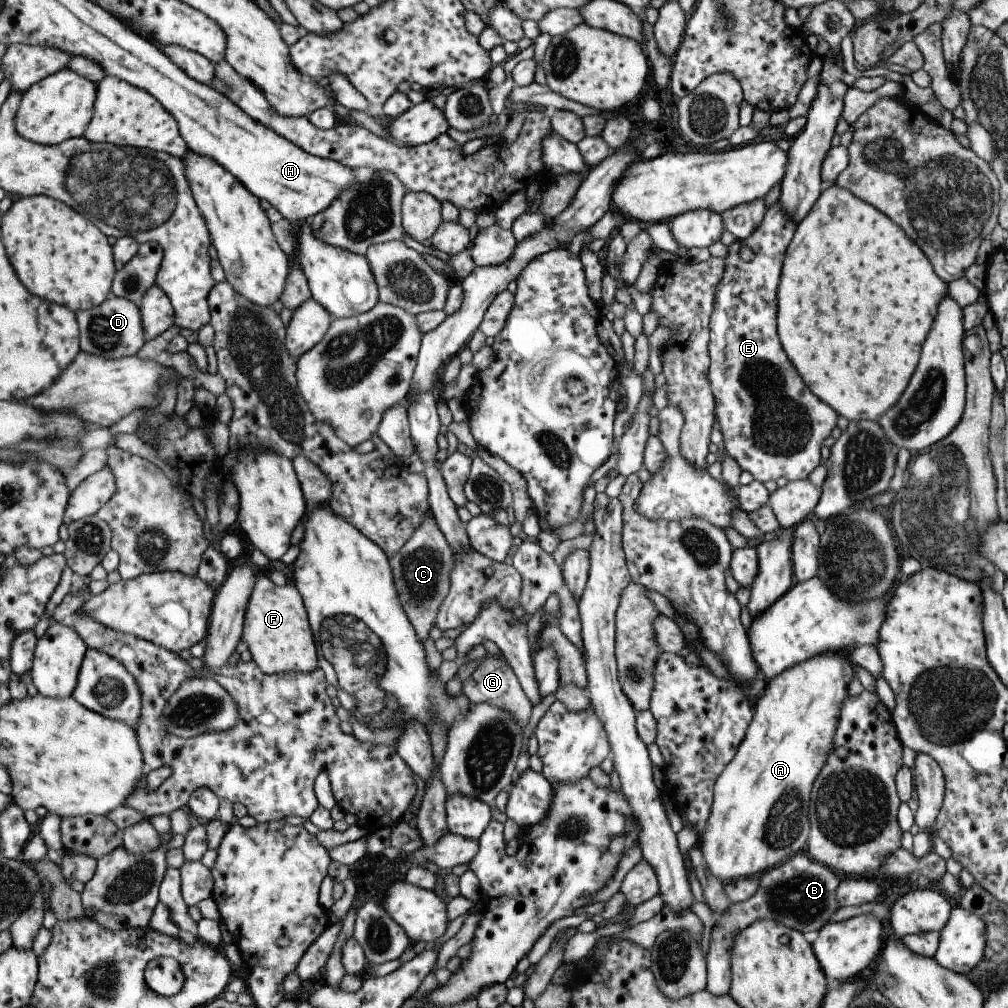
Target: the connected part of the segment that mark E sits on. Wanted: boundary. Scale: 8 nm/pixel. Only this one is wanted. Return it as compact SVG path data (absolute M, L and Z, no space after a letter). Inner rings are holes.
M775 201L768 208L764 209L764 215L757 228L753 230L747 238L743 240L735 239L734 242L727 247L726 255L722 258L724 262L724 269L721 273L720 281L716 284L714 292L711 314L708 318L708 381L711 389L711 394L714 398L714 418L715 427L721 432L724 452L729 458L735 460L739 465L740 470L747 470L755 481L761 484L766 480L777 480L779 476L783 476L788 481L805 479L806 476L819 464L819 450L821 450L821 442L829 436L829 432L835 426L837 420L836 412L827 406L823 401L820 401L809 389L805 386L803 379L795 370L795 367L789 362L785 352L781 348L777 333L776 333L776 290L778 285L778 278L780 275L780 268L782 265L782 258L784 257L786 248L792 239L796 224L789 218L780 207L780 202ZM740 246L747 246L751 248L755 254L753 260L750 262L742 262L737 256Z

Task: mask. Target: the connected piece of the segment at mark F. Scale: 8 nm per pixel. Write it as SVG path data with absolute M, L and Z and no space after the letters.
M255 573L247 612L244 614L243 636L240 640L263 674L308 673L317 667L315 644L305 609L300 594L289 581L284 586L276 586L271 583L269 576Z

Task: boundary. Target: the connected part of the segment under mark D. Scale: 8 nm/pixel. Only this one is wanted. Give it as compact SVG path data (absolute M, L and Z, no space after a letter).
M111 295L103 304L86 311L80 310L76 315L80 321L80 347L89 354L107 359L122 359L139 354L144 348L144 318L140 307L128 298Z

